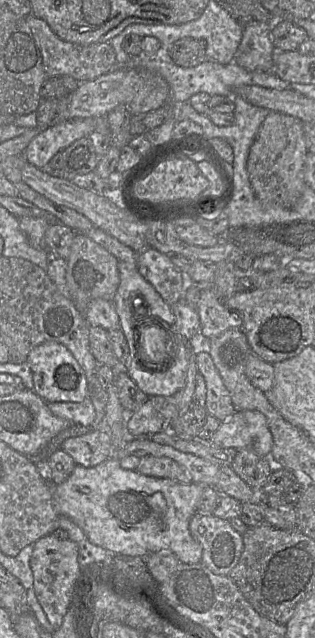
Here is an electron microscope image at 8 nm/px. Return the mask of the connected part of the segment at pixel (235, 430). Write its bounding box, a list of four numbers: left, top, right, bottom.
[209,410,273,457]

